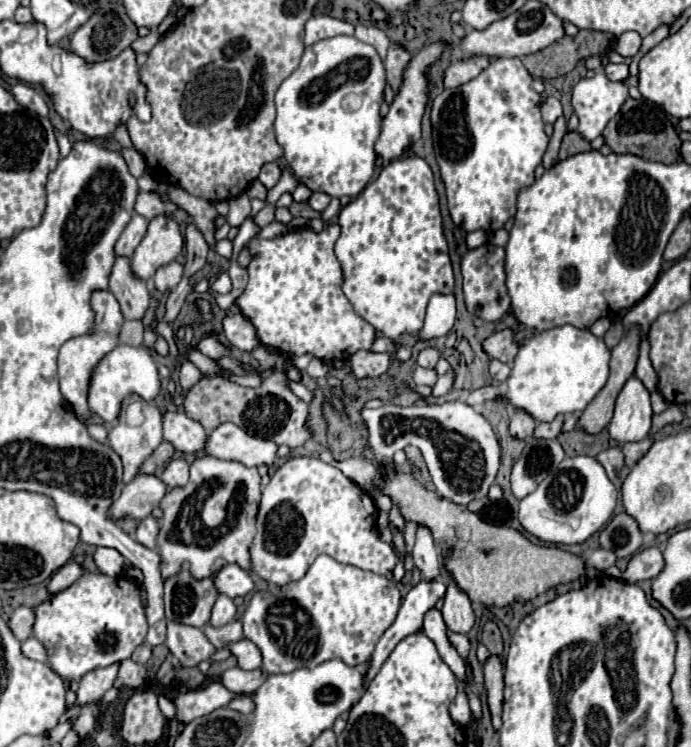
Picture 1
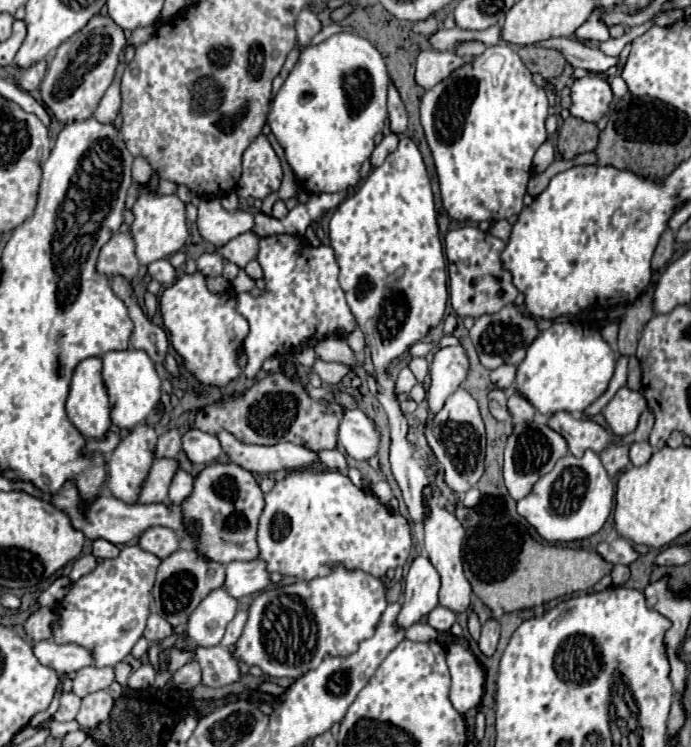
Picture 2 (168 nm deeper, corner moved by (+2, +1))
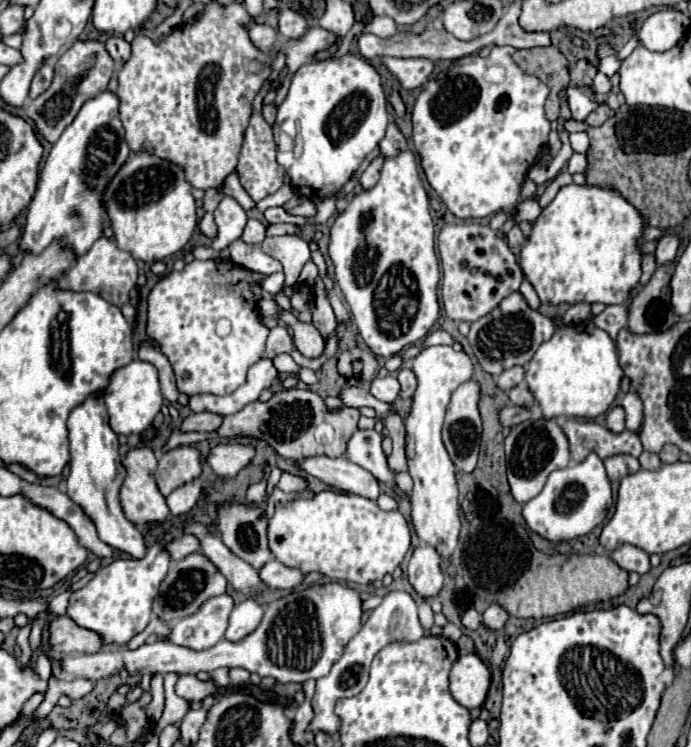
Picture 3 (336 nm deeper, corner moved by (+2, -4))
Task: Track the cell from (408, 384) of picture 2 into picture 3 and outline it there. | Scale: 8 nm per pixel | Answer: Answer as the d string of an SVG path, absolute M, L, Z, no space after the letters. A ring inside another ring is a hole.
M385 376L385 378L375 378L371 384L371 394L381 400L391 404L399 396L399 382L395 376Z

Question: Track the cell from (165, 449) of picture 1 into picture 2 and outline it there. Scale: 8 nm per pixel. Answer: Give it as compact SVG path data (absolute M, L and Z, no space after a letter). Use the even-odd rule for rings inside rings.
M173 429L159 437L155 447L155 459L163 459L163 457L173 459L179 451L181 451L181 431Z

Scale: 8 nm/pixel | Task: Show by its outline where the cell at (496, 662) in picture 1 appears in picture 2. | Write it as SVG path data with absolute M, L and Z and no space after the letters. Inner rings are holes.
M489 619L483 629L481 629L481 639L479 639L479 649L483 651L483 655L491 657L497 649L497 641L499 641L499 623L495 619Z

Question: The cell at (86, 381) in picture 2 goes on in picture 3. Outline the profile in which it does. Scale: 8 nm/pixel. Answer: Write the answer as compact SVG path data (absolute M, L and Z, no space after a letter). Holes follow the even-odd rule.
M91 394L81 406L77 406L67 420L69 430L69 476L67 476L67 496L81 506L85 516L95 524L99 540L109 544L111 548L127 554L133 560L141 560L145 556L145 536L143 532L131 524L123 508L119 504L119 490L125 480L125 468L119 456L119 442L117 434L109 428L109 416L103 402L103 396Z

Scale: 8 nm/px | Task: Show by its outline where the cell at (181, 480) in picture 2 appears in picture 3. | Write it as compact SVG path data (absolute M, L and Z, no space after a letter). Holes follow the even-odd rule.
M195 478L193 482L187 482L187 484L179 486L177 490L173 490L167 496L167 506L169 506L171 514L173 516L187 514L197 504L197 500L201 496L201 488L203 488L203 480Z

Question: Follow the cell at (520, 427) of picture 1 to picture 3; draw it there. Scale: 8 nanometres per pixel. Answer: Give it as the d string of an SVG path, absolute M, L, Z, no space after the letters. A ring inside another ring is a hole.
M519 384L517 388L509 390L509 398L517 406L531 406L533 404L533 394L525 384Z

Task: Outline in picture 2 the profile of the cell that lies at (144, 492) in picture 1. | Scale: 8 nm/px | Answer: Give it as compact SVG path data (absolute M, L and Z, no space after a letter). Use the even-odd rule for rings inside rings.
M159 459L153 463L147 479L141 485L139 493L139 503L149 505L149 503L163 503L167 499L169 483L177 471L177 461L175 459Z

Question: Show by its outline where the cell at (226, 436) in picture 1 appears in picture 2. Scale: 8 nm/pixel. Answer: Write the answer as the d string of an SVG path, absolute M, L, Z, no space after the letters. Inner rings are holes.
M221 431L217 433L217 439L223 447L223 453L243 469L263 475L273 471L295 471L313 467L319 463L315 453L307 447L299 447L293 443L277 443L277 445L253 445L253 443L241 443L233 433Z

